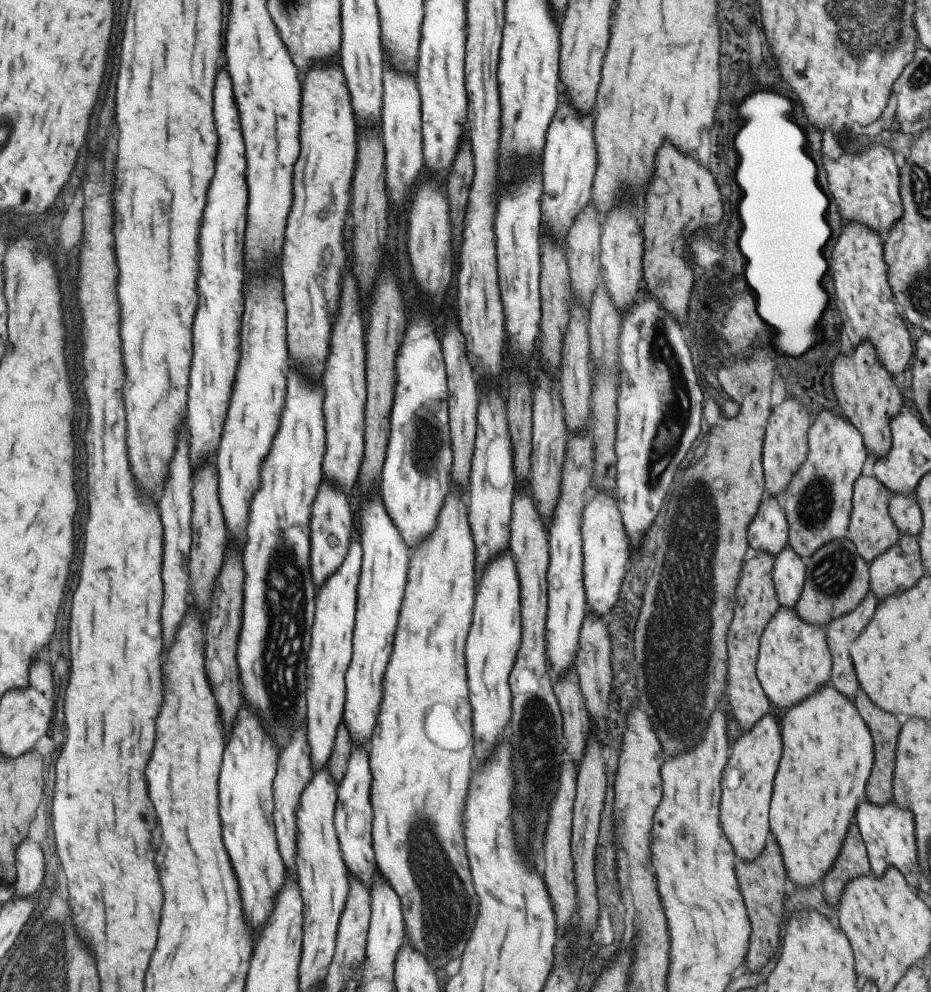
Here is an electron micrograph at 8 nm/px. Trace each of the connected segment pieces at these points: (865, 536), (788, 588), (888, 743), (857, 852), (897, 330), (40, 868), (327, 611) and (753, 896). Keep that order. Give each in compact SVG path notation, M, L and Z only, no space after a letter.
M859 475L852 486L852 503L845 538L856 548L857 554L869 564L891 548L900 536L888 511L888 490L875 478Z
M786 546L773 557L772 581L779 607L793 609L804 583L805 560Z
M857 690L857 694L855 694L855 706L857 706L859 716L865 720L868 731L871 732L874 752L871 774L867 779L867 786L865 786L865 800L874 805L886 805L892 800L893 752L895 752L895 738L899 734L899 724L891 714L885 714L877 706L873 706L861 690Z
M855 822L849 824L845 842L833 866L824 874L819 888L825 902L837 904L844 886L855 877L869 874L870 868L859 829Z
M856 222L842 224L840 235L832 250L831 282L835 308L851 342L851 349L862 341L872 344L879 364L899 382L903 370L913 360L913 340L909 329L895 311L894 296L886 277L883 245L879 235Z
M25 838L16 846L14 867L16 877L13 882L13 898L29 897L41 887L44 872L43 856L35 842Z
M352 535L345 562L315 591L314 619L309 633L310 647L304 672L306 682L305 738L309 747L312 774L326 766L333 750L336 730L344 709L344 674L352 655L352 632L356 611L356 588L360 575L362 550Z
M769 836L769 840L765 840L765 848L761 852L761 856L753 862L739 862L737 870L737 884L745 902L745 910L747 916L751 920L751 936L749 936L749 952L745 956L745 970L749 974L759 972L767 960L775 954L777 946L779 946L779 924L781 924L781 915L784 914L783 904L785 899L786 872L783 870L781 856L779 856L779 848L773 840L773 836Z

